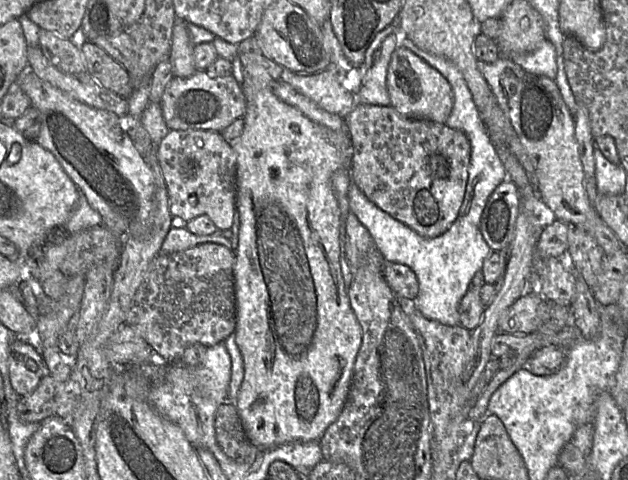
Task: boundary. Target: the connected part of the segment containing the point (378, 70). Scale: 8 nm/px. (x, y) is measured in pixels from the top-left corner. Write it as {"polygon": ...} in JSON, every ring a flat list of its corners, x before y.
{"polygon":[[395,32,388,36,381,45,381,58,373,62,372,66,361,78,356,99,359,104,390,106,390,97,387,90,387,75,392,53,400,45,401,34]]}

